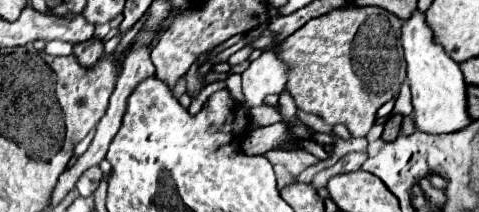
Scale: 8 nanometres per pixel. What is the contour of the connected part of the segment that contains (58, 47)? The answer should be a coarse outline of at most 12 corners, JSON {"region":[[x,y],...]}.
{"region":[[47,42],[51,56],[71,56],[73,44]]}

